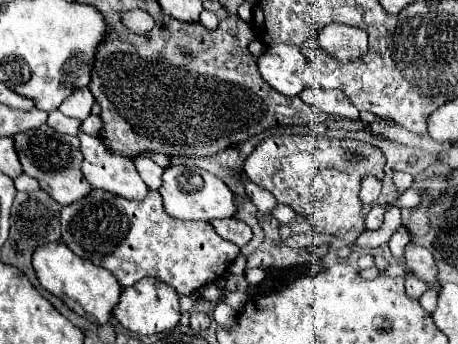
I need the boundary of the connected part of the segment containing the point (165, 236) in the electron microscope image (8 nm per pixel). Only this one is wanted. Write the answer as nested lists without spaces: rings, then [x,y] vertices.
[[[92,190],[86,198],[62,208],[60,224],[62,242],[66,242],[74,254],[110,270],[118,278],[120,286],[132,286],[144,276],[156,276],[158,280],[170,284],[178,294],[192,294],[204,284],[218,280],[240,254],[240,248],[234,242],[220,238],[210,222],[176,222],[174,218],[168,218],[158,190],[148,192],[144,200],[124,200],[104,190]]]

